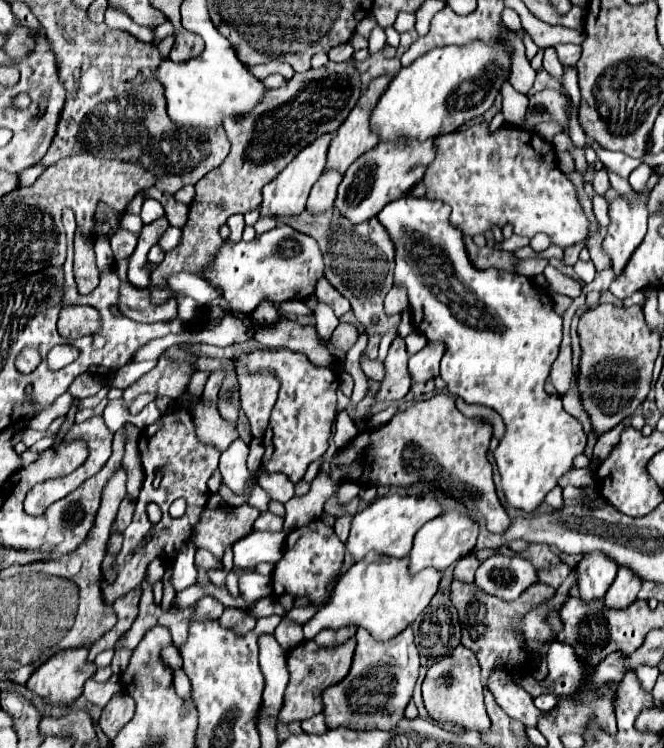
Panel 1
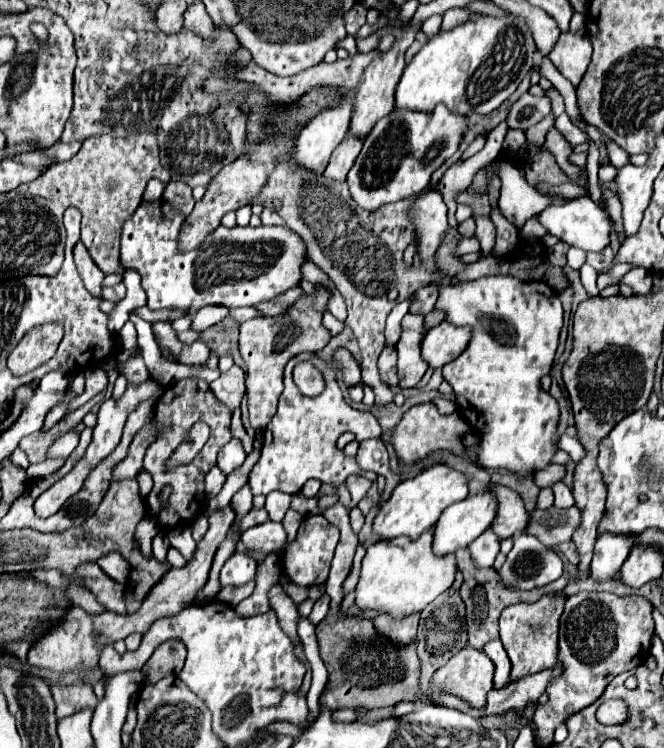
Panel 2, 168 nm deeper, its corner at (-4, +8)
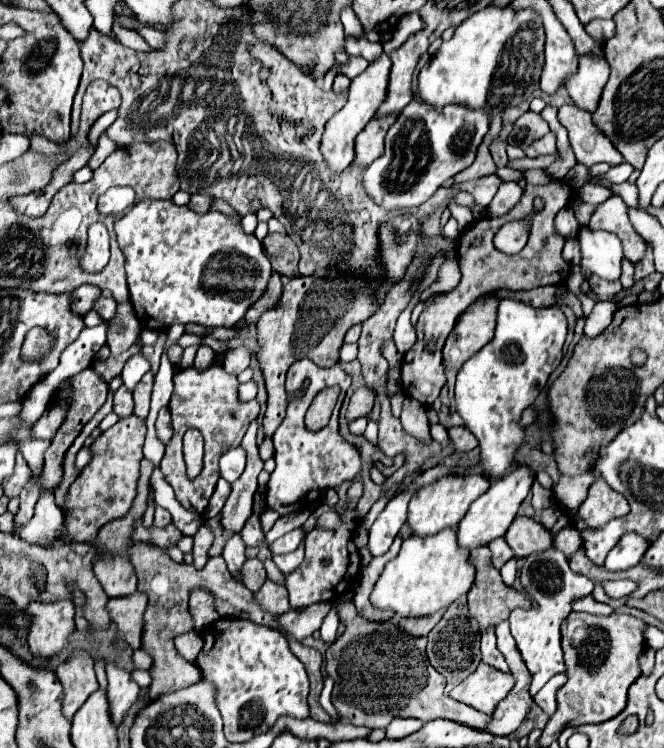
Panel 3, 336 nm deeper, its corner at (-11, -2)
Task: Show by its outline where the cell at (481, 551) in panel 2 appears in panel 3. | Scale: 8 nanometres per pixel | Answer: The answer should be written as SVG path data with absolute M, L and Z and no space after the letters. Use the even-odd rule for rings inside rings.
M495 538L491 544L489 544L491 552L493 552L493 566L497 570L501 570L501 566L513 558L513 550L509 548L509 544L505 544L505 538Z

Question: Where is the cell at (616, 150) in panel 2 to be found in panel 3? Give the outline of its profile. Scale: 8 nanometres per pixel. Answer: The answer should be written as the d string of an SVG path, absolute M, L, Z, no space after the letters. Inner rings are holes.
M563 104L557 116L569 132L577 164L583 164L587 168L591 168L597 162L607 162L611 166L621 164L623 156L619 156L611 140L607 140L607 136L603 136L603 132L595 128L595 122L591 120L589 112L583 112L575 104Z

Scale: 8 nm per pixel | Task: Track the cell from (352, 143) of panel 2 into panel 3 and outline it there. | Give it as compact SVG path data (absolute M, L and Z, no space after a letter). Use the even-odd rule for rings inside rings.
M385 116L385 118L373 118L357 136L355 140L355 166L367 168L377 156L383 152L383 138L387 134L387 128L395 124L397 116Z

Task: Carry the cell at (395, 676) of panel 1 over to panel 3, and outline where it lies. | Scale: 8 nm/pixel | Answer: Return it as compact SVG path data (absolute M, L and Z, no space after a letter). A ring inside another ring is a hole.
M439 610L439 612L431 614L431 616L423 616L423 618L403 618L401 620L401 628L405 632L413 634L413 636L421 636L421 634L427 636L427 632L431 632L431 628L441 620L443 612L445 610Z

